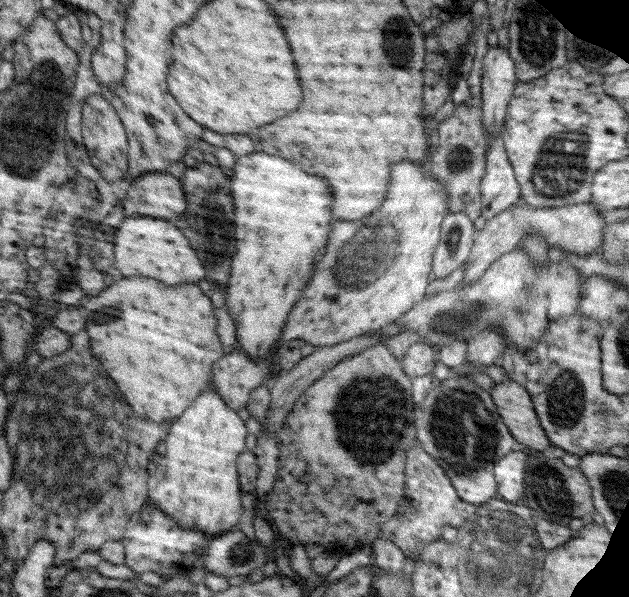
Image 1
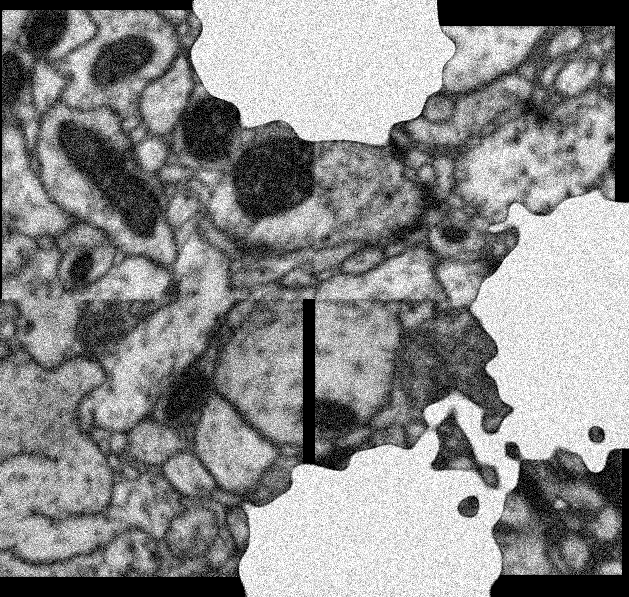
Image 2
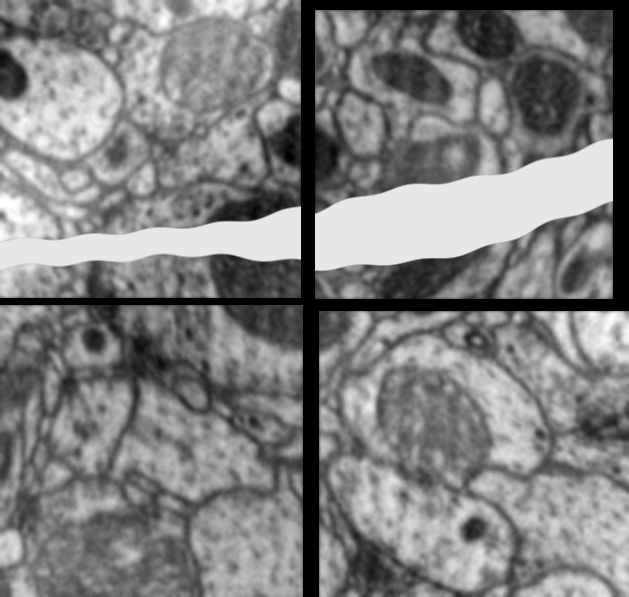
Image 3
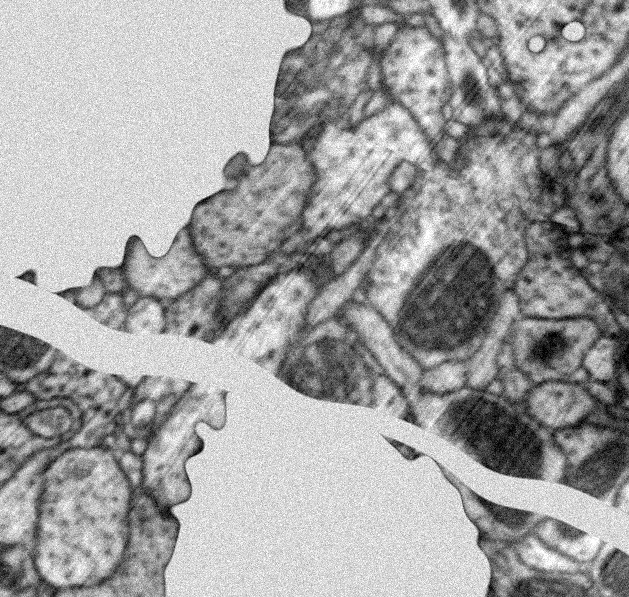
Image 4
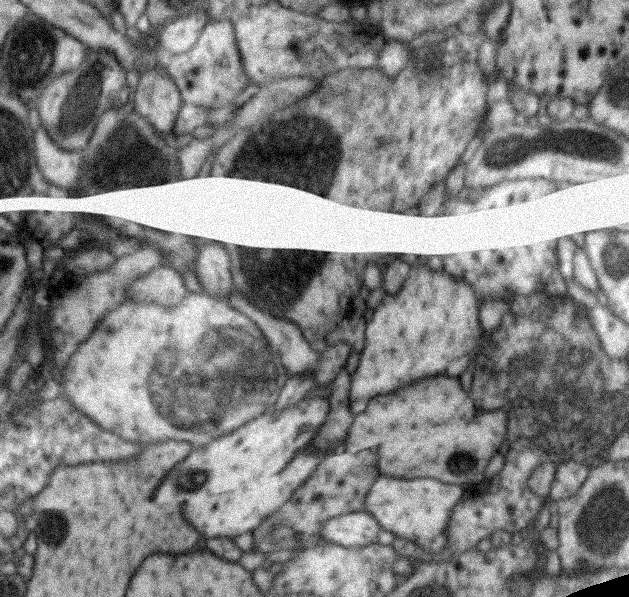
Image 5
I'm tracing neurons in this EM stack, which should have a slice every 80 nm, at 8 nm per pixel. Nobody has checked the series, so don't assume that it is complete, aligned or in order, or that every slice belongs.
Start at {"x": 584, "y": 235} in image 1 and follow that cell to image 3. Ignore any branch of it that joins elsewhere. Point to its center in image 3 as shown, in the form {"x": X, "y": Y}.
{"x": 526, "y": 286}

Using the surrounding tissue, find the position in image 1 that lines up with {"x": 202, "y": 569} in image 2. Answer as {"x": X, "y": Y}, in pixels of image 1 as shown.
{"x": 74, "y": 123}

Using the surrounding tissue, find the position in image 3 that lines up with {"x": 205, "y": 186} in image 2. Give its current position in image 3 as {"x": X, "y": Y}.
{"x": 336, "y": 276}

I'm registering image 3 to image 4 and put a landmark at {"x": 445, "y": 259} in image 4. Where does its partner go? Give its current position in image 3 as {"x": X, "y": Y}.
{"x": 240, "y": 313}

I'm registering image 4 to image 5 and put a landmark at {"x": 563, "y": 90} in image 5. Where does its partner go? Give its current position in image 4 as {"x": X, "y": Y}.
{"x": 508, "y": 22}

